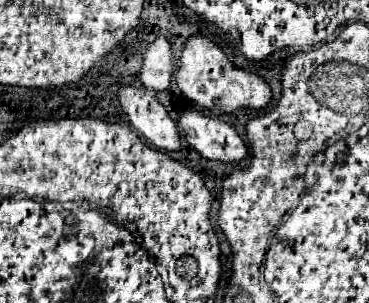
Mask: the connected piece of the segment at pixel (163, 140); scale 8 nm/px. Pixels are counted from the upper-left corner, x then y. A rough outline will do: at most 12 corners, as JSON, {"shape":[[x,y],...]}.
{"shape":[[120,86],[132,126],[156,148],[180,150],[176,122],[148,88]]}

